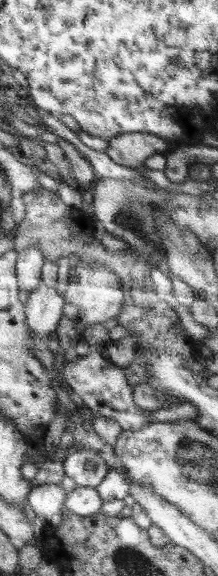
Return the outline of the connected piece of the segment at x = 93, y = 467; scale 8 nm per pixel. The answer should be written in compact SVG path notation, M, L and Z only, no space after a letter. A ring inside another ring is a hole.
M88 447L69 454L63 466L65 475L80 487L96 488L109 471L107 462L98 451Z

